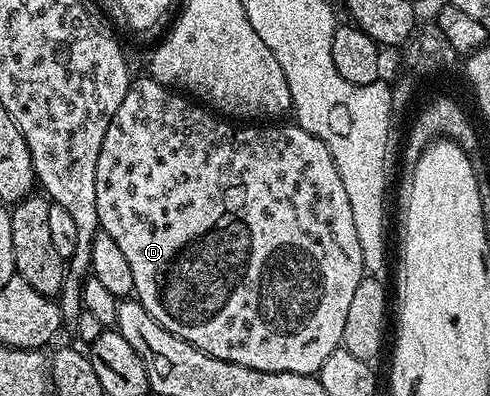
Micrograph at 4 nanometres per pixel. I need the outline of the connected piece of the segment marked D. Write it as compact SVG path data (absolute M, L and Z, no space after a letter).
M149 78L135 79L128 94L124 94L124 102L120 102L120 110L116 110L112 122L108 122L108 134L104 134L104 146L100 146L100 158L96 158L96 214L99 229L118 243L128 266L132 266L133 295L164 330L172 330L172 334L224 362L248 366L252 370L312 376L324 366L324 358L341 345L348 305L356 286L364 279L362 251L352 219L352 206L328 146L298 123L282 123L286 122L258 122L234 129L233 123L191 102L175 89L165 88Z

